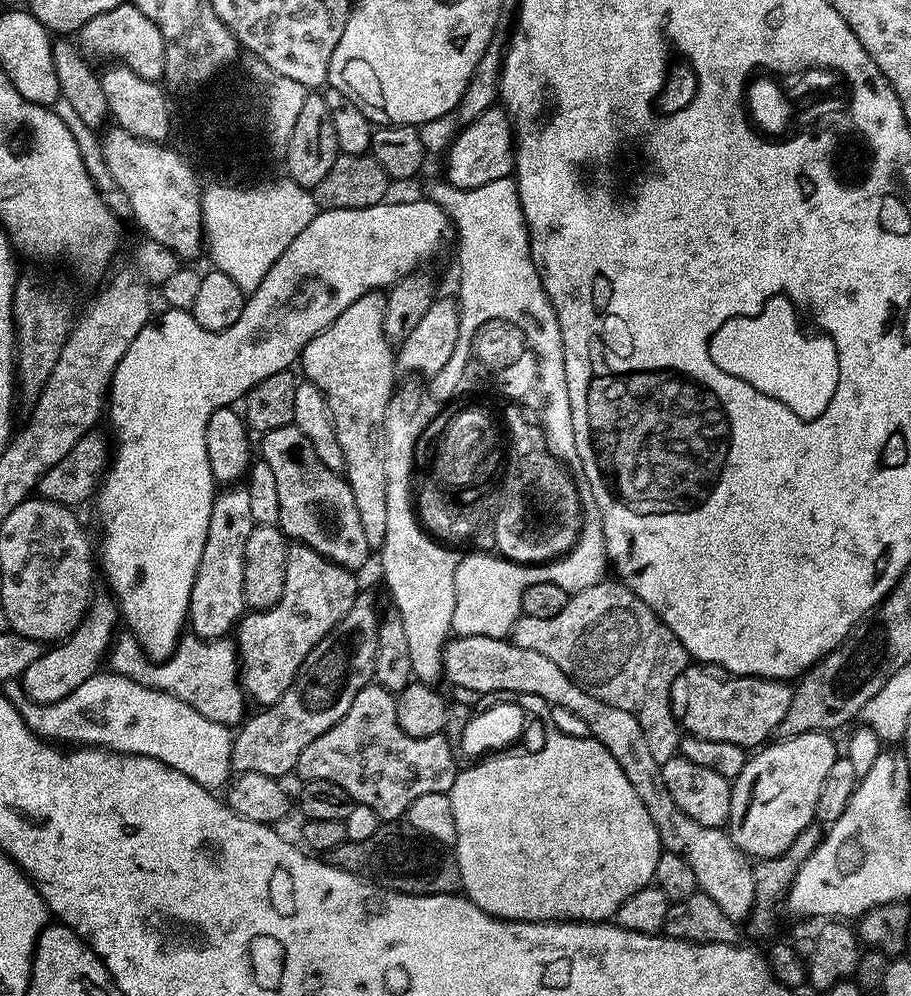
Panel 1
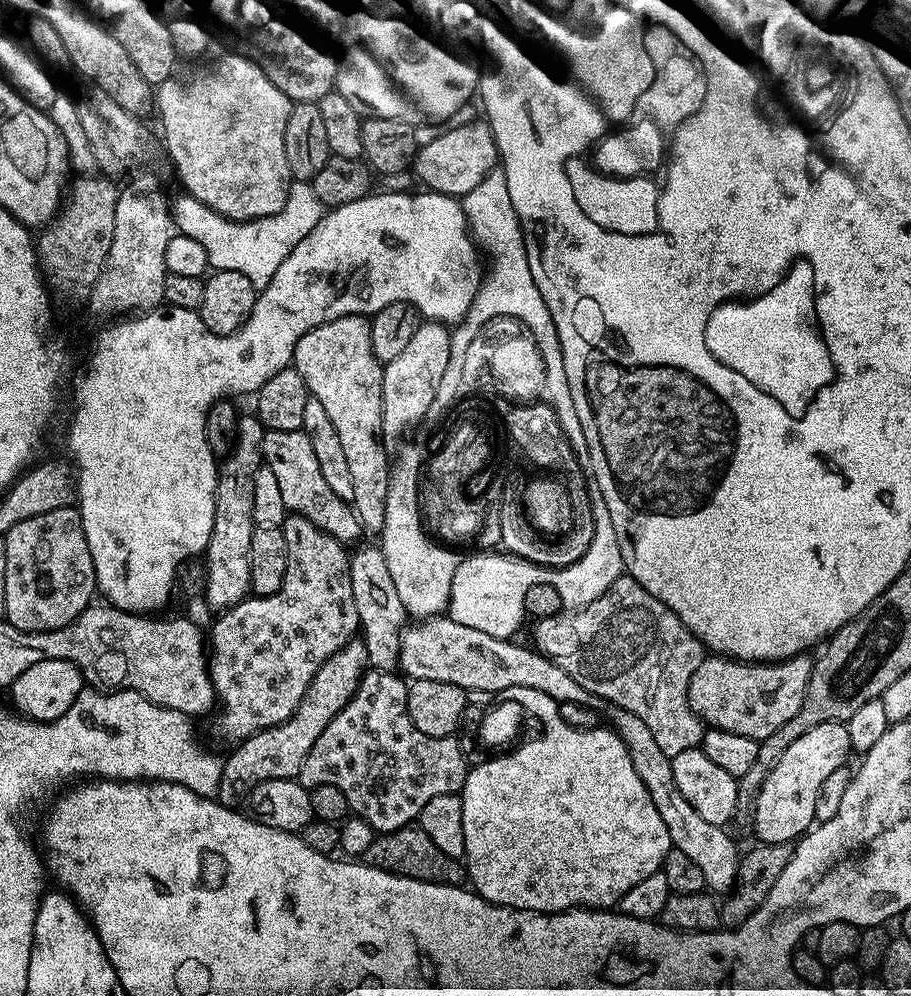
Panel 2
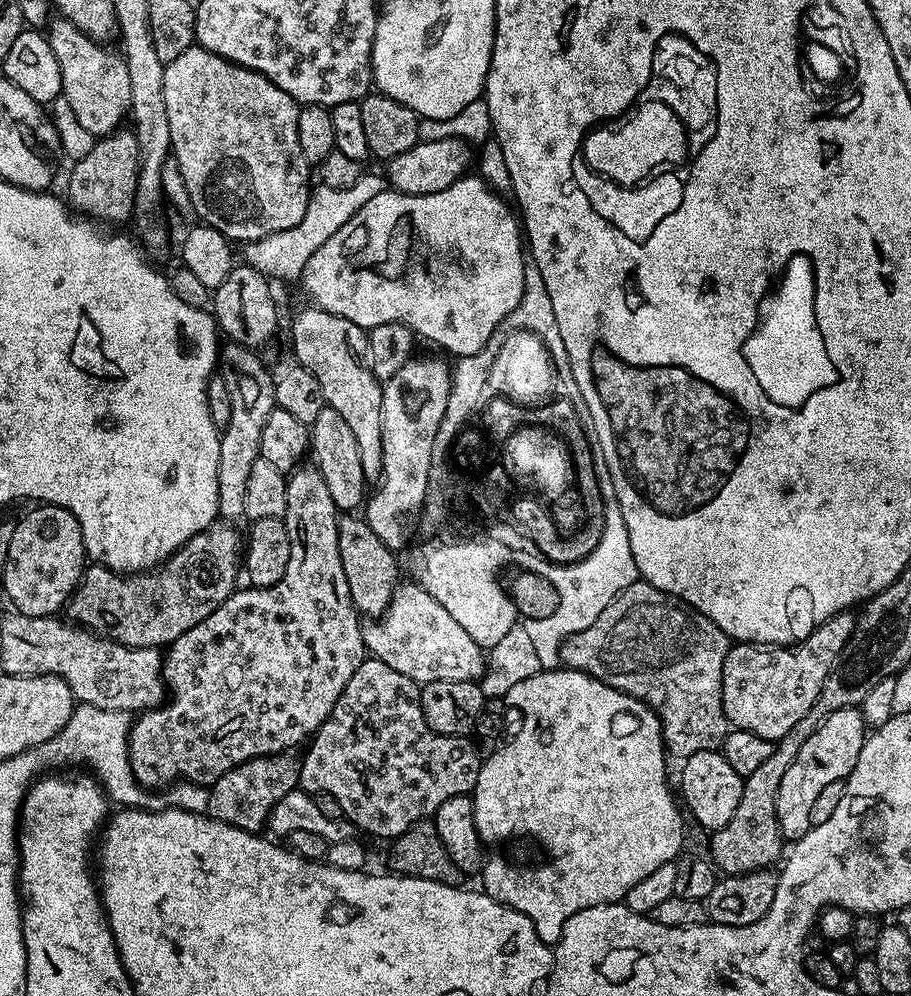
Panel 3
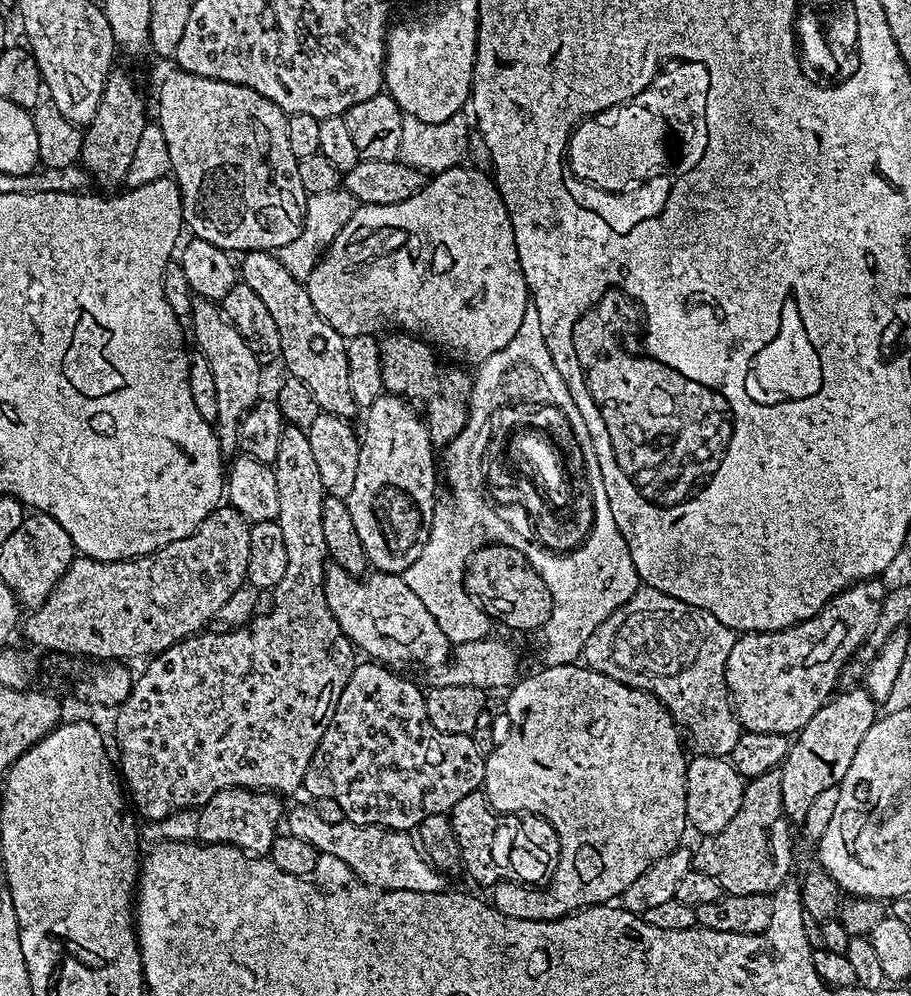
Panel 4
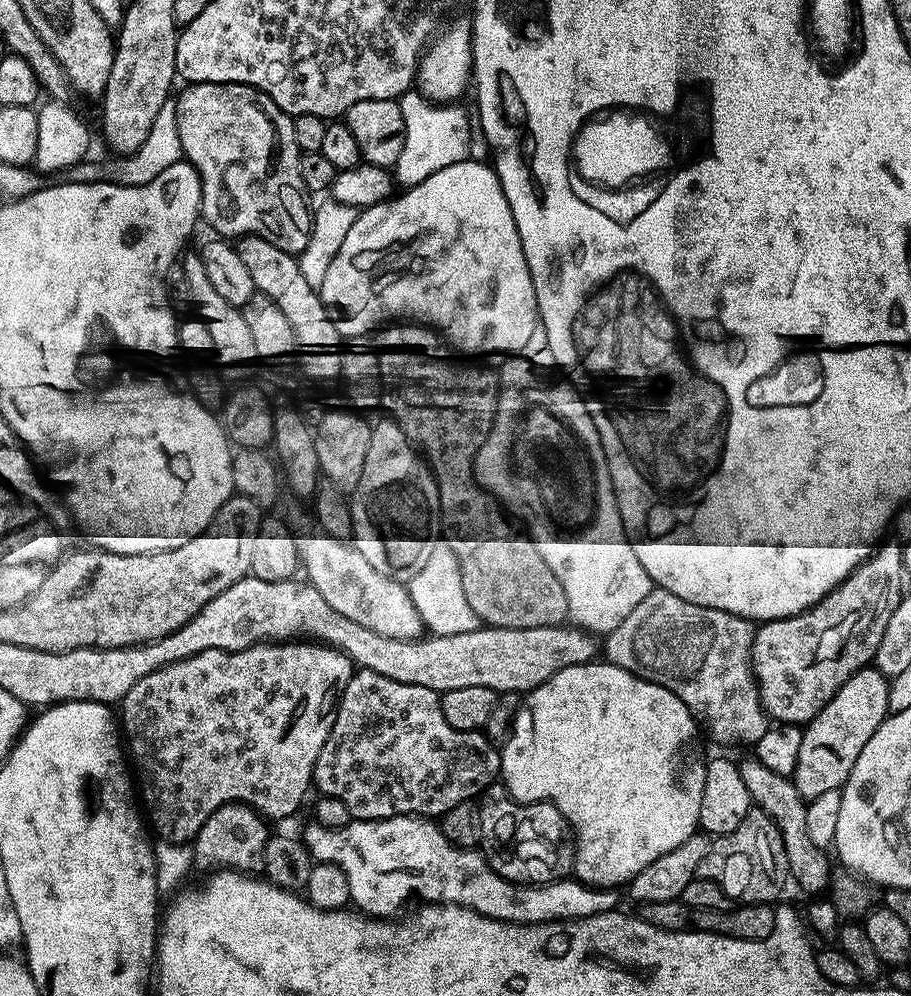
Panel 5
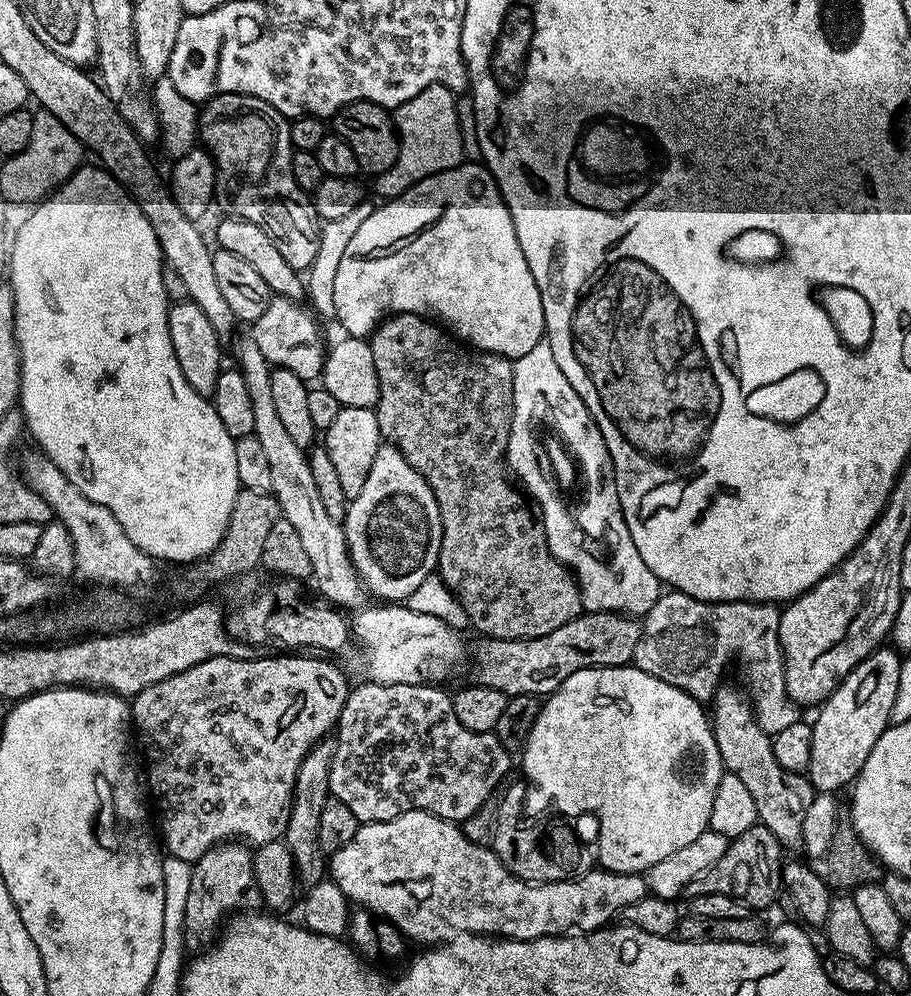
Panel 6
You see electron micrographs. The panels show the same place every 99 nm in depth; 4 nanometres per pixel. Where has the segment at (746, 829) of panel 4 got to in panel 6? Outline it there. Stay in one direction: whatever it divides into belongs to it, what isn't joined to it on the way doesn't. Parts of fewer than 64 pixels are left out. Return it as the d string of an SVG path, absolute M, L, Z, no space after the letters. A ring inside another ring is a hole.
M763 826L751 828L729 843L726 854L722 854L720 861L705 876L699 876L690 882L690 886L686 886L684 896L691 898L698 894L726 894L748 905L749 909L768 908L775 902L776 895L782 892L781 863L782 849L778 838L774 838L774 834L770 834L770 830Z

